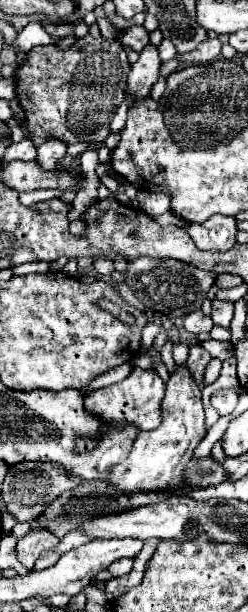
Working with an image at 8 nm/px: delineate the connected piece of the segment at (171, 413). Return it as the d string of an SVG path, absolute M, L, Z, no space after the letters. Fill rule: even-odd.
M176 364L174 372L166 382L162 401L162 424L156 430L138 432L138 438L134 440L134 448L128 458L112 468L112 474L108 476L110 484L122 488L124 492L174 490L176 486L180 486L186 462L192 458L196 446L206 436L206 432L208 426L204 422L200 384L196 382L186 364Z

